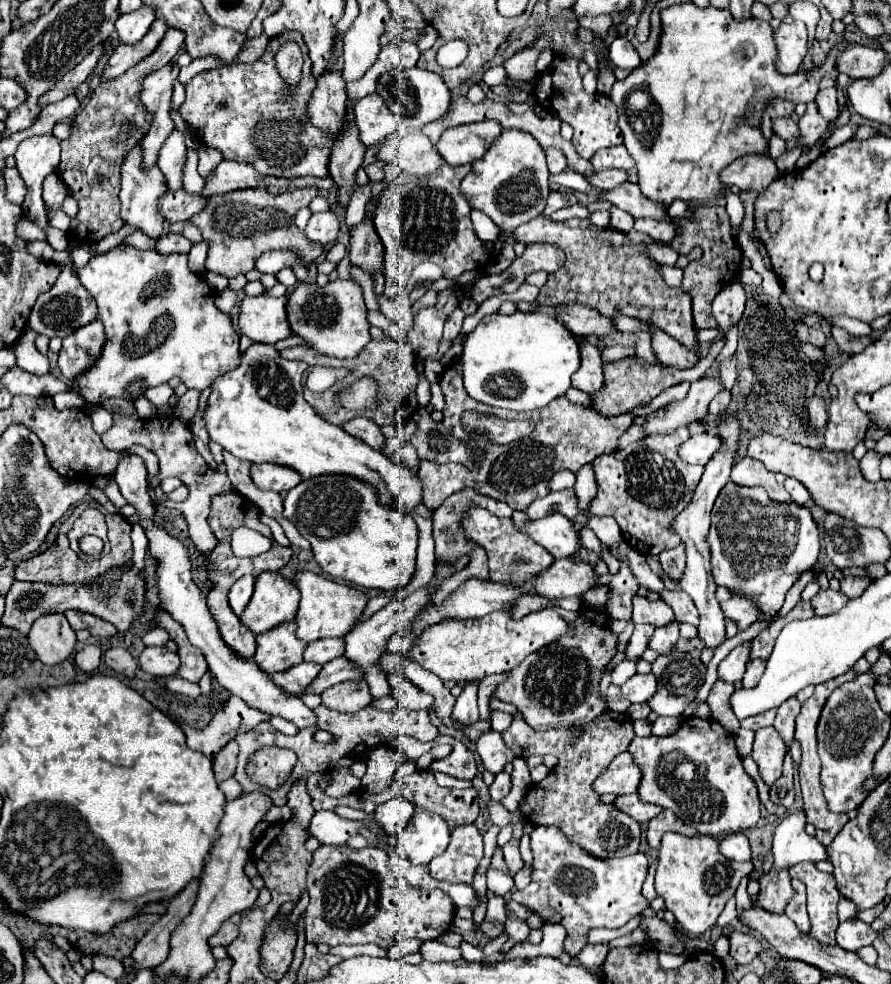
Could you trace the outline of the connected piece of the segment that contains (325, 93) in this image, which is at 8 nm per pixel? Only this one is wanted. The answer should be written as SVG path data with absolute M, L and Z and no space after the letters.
M327 70L317 78L317 88L309 100L309 116L317 128L329 130L331 136L341 132L345 118L345 80L341 72Z

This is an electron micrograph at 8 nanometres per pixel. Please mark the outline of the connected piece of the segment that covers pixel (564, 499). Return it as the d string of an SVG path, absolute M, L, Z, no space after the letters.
M561 490L561 492L551 492L549 496L533 502L527 510L529 518L543 518L549 514L563 514L565 518L577 516L577 496L573 490Z

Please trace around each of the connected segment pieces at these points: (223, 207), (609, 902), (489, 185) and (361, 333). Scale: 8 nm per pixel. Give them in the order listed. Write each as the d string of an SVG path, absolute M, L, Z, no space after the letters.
M249 188L235 190L229 194L211 196L201 214L195 214L189 222L201 230L203 240L209 244L205 270L221 274L225 278L233 278L237 274L245 274L253 270L255 260L267 250L291 250L293 240L301 240L301 260L311 264L323 254L323 246L317 242L309 242L305 232L295 226L295 214L299 208L309 206L309 202L319 194L317 188L297 188L285 194L269 194L265 188Z
M553 826L533 828L531 852L531 882L527 888L513 892L513 900L529 906L547 924L561 924L567 930L563 948L571 958L577 958L583 950L585 934L591 928L619 928L649 908L649 902L641 896L649 862L641 852L625 858L595 858Z
M505 130L491 144L489 152L479 162L473 162L473 170L461 182L461 190L467 198L467 202L471 204L471 208L477 208L483 214L487 214L499 226L501 232L513 232L519 224L533 220L535 216L539 216L545 210L545 200L549 194L547 178L549 178L549 170L545 164L545 154L543 154L541 146L537 144L537 140L531 134L521 132L521 130Z
M337 278L323 288L317 284L301 282L287 296L287 318L293 336L303 338L309 348L331 358L353 358L371 340L363 292L351 278Z

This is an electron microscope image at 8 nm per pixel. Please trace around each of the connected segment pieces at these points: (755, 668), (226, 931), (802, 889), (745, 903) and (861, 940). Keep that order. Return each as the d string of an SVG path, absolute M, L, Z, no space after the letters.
M753 658L753 660L749 660L749 662L747 662L747 672L745 672L743 680L741 680L743 686L745 686L745 688L755 686L757 680L761 678L763 670L765 670L765 660L763 660L763 658Z
M233 916L225 924L221 924L221 930L209 938L209 944L211 946L229 946L239 934L239 920L241 920L241 916Z
M792 879L791 884L796 895L789 902L789 906L785 906L785 916L789 916L801 932L809 932L811 924L807 913L806 886L797 879Z
M748 877L742 878L735 894L738 915L741 915L743 910L750 908L752 904L752 900L747 893L748 879Z
M859 918L841 922L837 928L837 946L847 952L857 952L863 946L869 946L875 940L875 932L869 924L861 922Z

